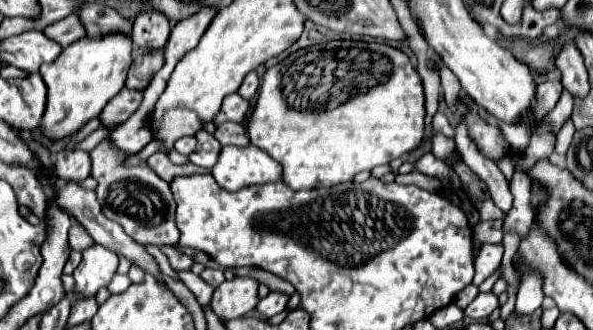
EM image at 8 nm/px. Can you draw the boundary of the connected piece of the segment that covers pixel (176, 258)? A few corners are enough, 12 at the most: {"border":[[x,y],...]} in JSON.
{"border":[[162,246],[174,270],[190,270],[190,256],[174,246]]}

